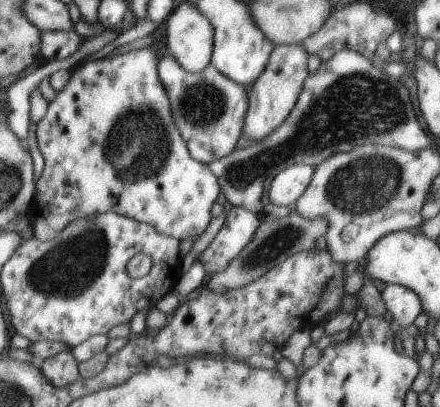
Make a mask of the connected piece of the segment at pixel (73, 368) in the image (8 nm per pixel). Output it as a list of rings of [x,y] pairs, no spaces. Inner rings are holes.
[[[72,350],[59,352],[57,355],[44,359],[40,363],[42,375],[55,387],[65,387],[77,381],[80,376],[78,361],[72,354]]]

